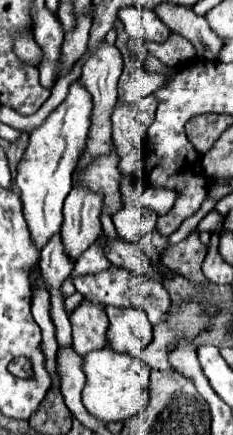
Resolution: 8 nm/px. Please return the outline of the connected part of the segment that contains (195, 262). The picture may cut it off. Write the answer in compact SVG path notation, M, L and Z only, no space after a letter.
M192 232L186 240L168 246L162 254L162 262L166 264L166 268L172 274L182 274L192 282L204 282L204 274L200 270L204 256L206 256L206 248L200 240L198 240L198 232Z

